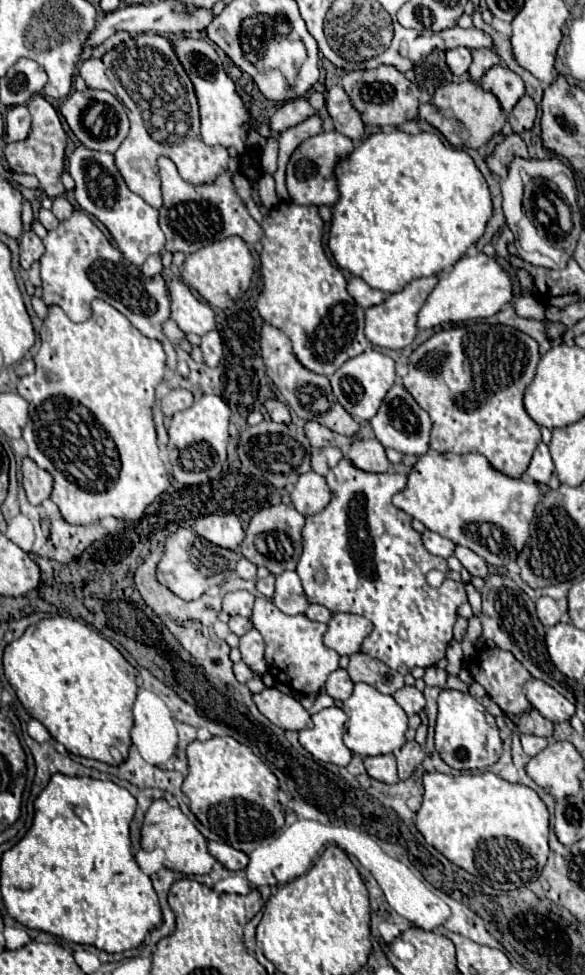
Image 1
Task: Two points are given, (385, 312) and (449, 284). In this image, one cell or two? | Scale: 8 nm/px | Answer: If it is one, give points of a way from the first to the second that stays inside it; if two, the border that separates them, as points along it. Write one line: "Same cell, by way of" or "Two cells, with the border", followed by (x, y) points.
Two cells, with the border (419, 330), (418, 313), (428, 300), (434, 287), (438, 285), (439, 274)

